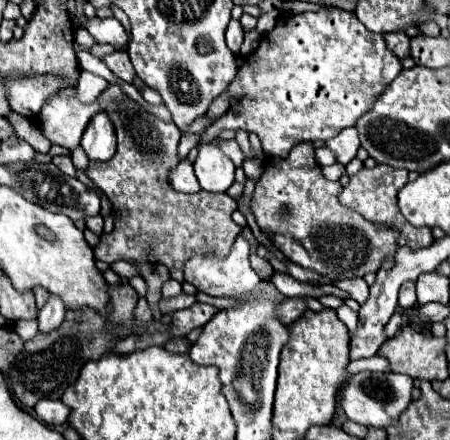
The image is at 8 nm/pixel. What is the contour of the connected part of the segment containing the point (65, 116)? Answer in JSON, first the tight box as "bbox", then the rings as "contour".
{"bbox":[37,94,105,150],"contour":[[[55,94],[45,102],[41,114],[37,116],[37,124],[51,144],[75,150],[81,144],[81,136],[89,120],[99,112],[105,112],[99,100],[83,104],[75,100],[75,96]]]}

